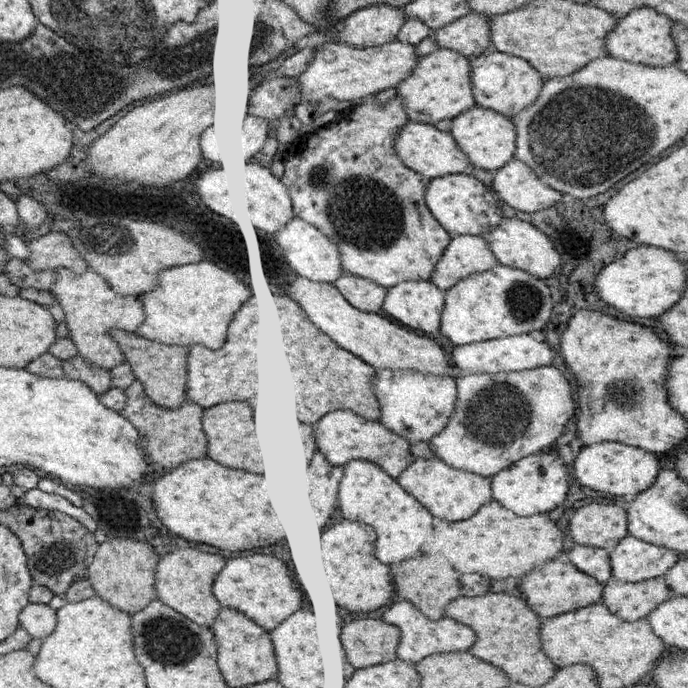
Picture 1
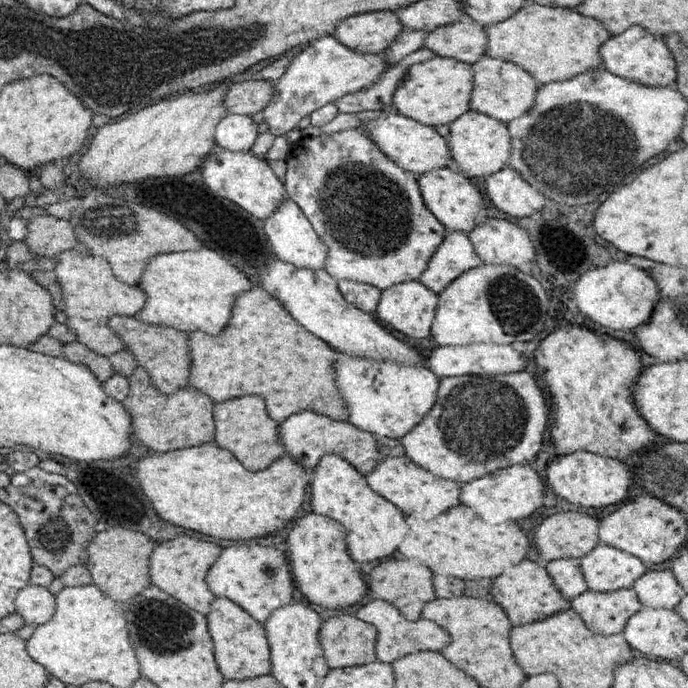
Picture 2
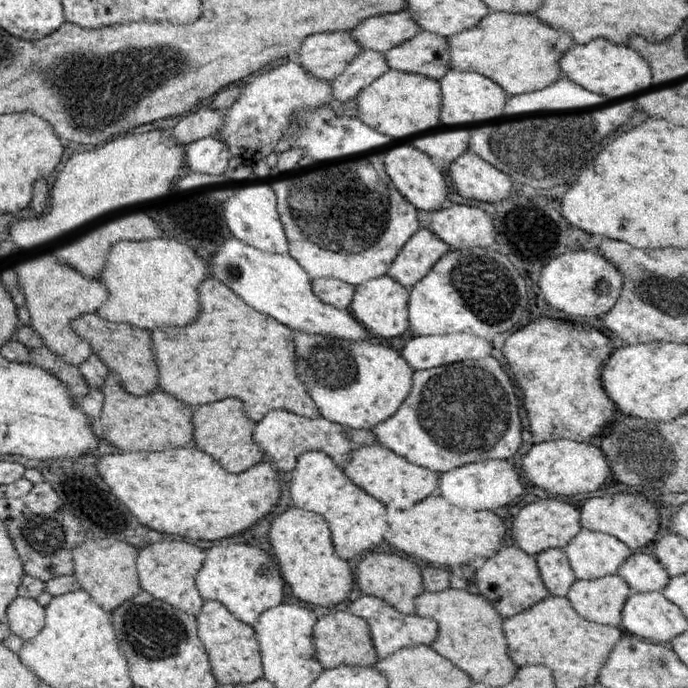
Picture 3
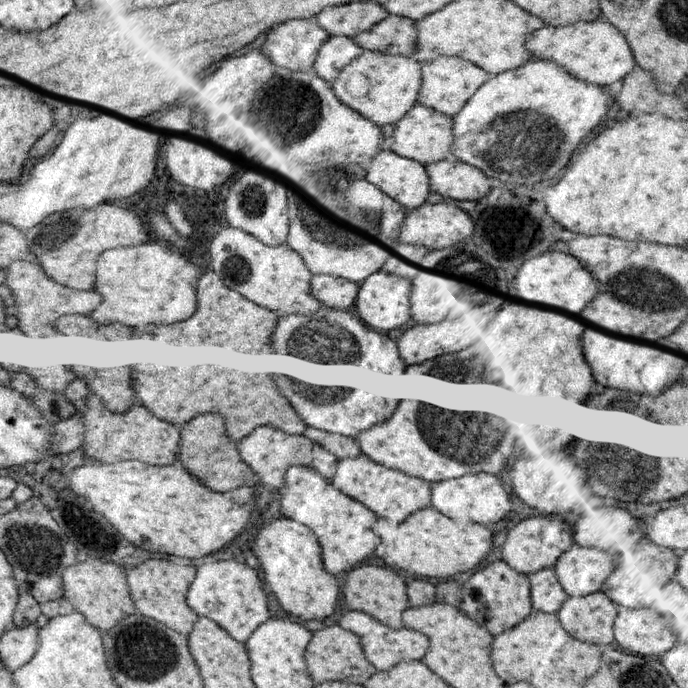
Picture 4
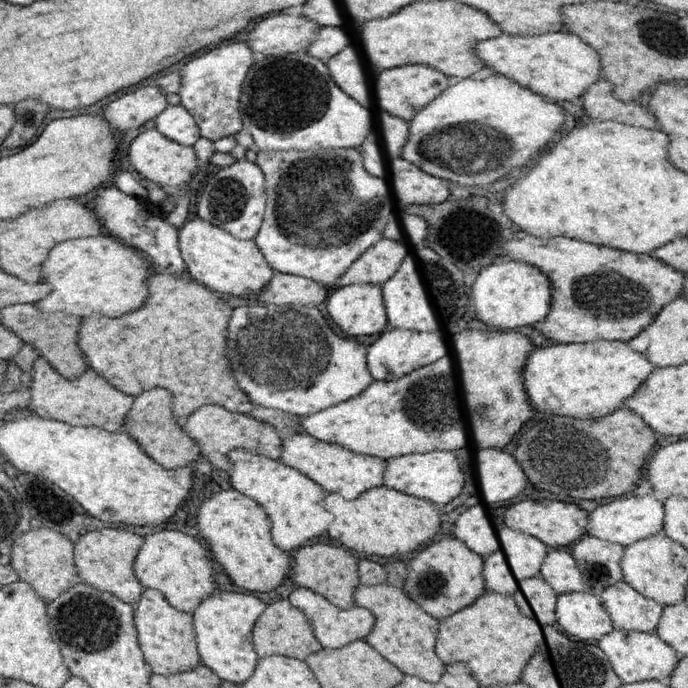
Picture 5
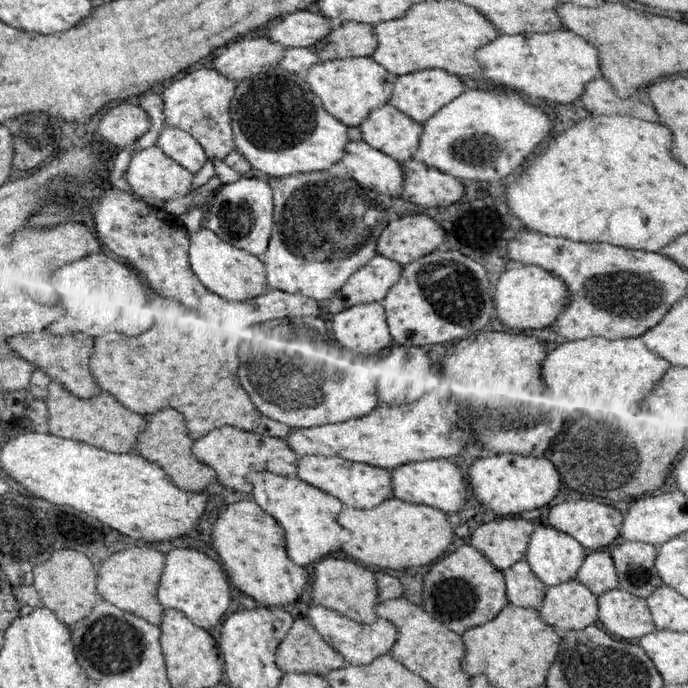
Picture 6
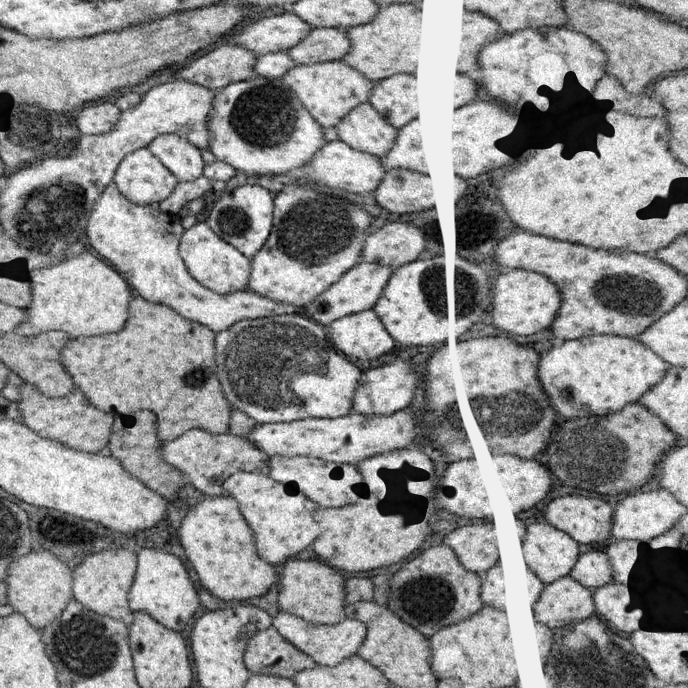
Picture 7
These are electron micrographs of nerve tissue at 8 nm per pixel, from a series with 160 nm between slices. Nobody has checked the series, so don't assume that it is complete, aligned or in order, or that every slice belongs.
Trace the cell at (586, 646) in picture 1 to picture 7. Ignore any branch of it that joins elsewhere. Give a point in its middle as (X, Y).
(486, 653)

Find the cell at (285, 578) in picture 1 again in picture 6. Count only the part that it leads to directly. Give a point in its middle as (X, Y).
(190, 581)

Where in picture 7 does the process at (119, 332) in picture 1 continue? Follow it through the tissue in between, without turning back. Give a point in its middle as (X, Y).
(38, 360)

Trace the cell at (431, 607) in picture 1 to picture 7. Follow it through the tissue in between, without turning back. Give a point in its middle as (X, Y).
(310, 590)

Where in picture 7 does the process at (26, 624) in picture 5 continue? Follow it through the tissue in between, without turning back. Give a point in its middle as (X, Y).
(9, 666)

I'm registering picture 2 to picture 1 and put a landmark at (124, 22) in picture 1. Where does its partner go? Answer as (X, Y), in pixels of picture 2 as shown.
(164, 8)

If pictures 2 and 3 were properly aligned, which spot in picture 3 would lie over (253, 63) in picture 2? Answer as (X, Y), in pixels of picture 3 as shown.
(235, 82)

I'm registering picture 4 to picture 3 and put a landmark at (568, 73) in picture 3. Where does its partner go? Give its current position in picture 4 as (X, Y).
(559, 49)

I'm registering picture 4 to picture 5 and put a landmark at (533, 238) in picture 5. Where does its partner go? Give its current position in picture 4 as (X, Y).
(559, 232)

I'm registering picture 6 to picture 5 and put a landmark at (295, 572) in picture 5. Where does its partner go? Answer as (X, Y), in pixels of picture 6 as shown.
(329, 587)

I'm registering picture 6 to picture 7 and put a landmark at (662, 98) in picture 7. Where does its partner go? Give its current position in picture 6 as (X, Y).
(641, 99)

